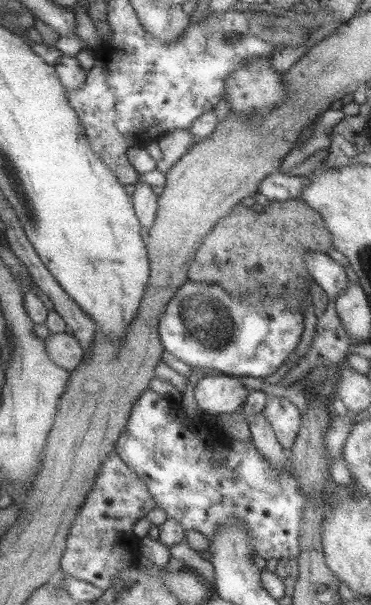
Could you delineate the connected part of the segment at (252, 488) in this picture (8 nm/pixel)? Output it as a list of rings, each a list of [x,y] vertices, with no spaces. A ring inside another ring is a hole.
[[[149,389],[132,408],[129,423],[116,441],[114,451],[134,468],[157,507],[165,510],[169,519],[179,521],[186,531],[194,529],[203,533],[207,539],[212,539],[228,523],[246,523],[248,537],[261,563],[269,559],[298,558],[302,550],[300,535],[307,497],[303,497],[294,469],[280,472],[259,451],[255,442],[240,442],[229,438],[221,429],[212,430],[216,430],[216,427],[211,429],[209,422],[204,420],[204,413],[196,420],[191,419],[183,411],[181,401],[165,399]],[[218,445],[226,449],[226,458],[222,464],[216,464],[212,458],[212,451]]]

